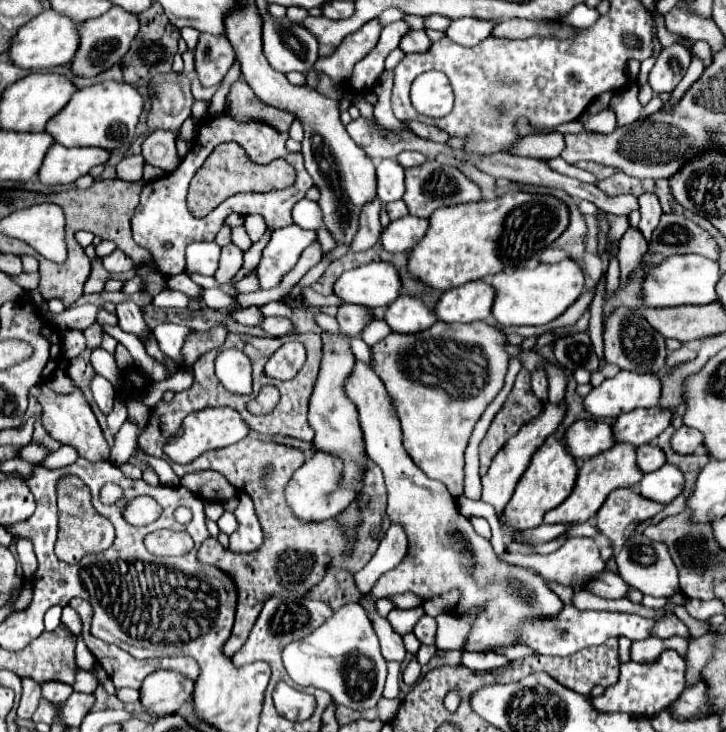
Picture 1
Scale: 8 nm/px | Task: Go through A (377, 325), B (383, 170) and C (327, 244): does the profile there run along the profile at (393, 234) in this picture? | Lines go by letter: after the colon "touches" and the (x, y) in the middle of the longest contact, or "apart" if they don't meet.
A: apart
B: apart
C: apart

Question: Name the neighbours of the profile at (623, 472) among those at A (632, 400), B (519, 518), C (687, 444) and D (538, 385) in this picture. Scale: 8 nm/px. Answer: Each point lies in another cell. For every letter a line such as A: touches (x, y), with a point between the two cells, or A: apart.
A: apart
B: touches (567, 495)
C: apart
D: apart

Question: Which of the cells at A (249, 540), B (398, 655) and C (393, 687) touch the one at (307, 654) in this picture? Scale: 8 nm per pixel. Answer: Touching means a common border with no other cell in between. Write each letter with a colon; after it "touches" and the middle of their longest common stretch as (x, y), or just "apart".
A: apart
B: touches (373, 630)
C: touches (385, 679)

